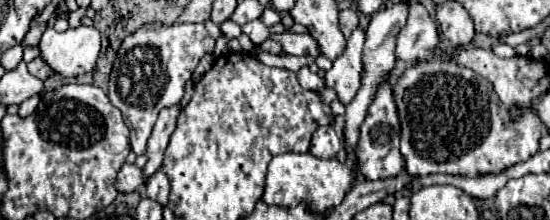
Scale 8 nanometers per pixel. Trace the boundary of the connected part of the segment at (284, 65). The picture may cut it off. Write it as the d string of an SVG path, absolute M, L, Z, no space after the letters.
M255 49L255 55L259 61L263 61L265 65L271 65L271 67L281 67L281 69L287 69L287 71L299 71L303 66L309 66L314 62L314 58L311 56L297 57L293 55L271 55L271 53L265 53L265 51L259 51Z

